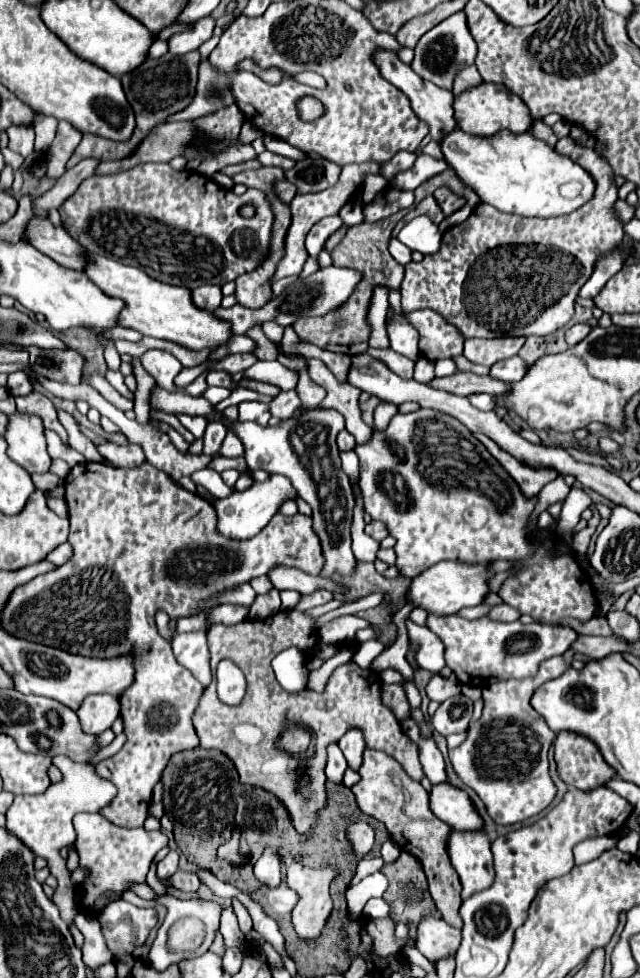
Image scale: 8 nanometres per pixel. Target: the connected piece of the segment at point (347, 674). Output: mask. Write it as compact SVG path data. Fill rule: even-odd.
M295 609L293 611L279 611L277 615L273 615L273 617L265 619L265 621L259 621L259 619L257 621L243 621L243 623L233 625L233 627L211 625L207 639L209 639L209 649L211 649L211 665L217 665L221 659L231 659L235 665L241 667L241 671L245 673L247 683L249 683L249 699L243 699L243 703L237 705L237 707L223 705L219 701L219 697L217 697L215 677L213 677L213 681L209 683L209 687L205 687L205 691L203 691L201 699L199 699L197 711L193 713L193 727L195 727L197 737L199 737L199 745L205 747L205 749L211 749L213 747L213 749L219 749L225 755L229 755L229 759L235 763L235 767L239 771L241 783L263 787L265 791L269 791L275 797L279 797L285 803L285 807L287 807L287 811L289 811L289 815L291 815L291 819L295 823L295 829L299 833L309 833L311 827L315 825L313 815L319 809L325 807L325 799L327 799L327 793L325 793L325 781L327 781L327 777L325 777L325 761L327 761L327 753L325 753L325 749L327 749L327 745L333 743L333 741L339 741L345 735L345 731L349 731L353 727L357 727L357 729L363 731L363 735L367 739L367 747L385 751L387 755L391 755L393 759L397 759L399 765L405 769L405 773L411 779L417 779L419 781L423 777L421 763L419 763L419 753L417 753L417 745L411 743L409 739L405 739L405 735L401 735L403 731L401 731L401 725L395 719L393 711L381 703L381 679L379 679L379 673L377 671L373 671L373 669L361 669L355 663L339 665L331 673L331 677L329 677L323 693L317 693L317 691L313 691L309 687L301 689L299 693L287 693L277 683L275 673L271 669L271 661L273 661L273 657L277 653L281 653L281 651L285 651L289 647L297 647L305 655L315 653L317 644L317 625L315 625L315 618L309 617L303 611L295 611ZM309 729L317 737L317 755L313 759L295 757L297 753L307 751L307 747L311 743L311 731Z

